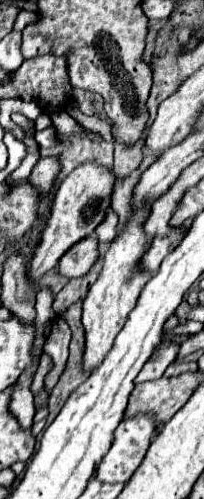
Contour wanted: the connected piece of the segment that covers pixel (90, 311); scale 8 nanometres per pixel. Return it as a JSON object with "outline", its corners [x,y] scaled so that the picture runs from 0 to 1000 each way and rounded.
{"outline":[[[676,423],[637,435],[608,463],[569,471],[569,479],[539,487],[539,499],[510,507],[510,535],[490,543],[480,563],[441,575],[431,595],[412,599],[412,627],[402,627],[402,651],[412,651],[412,743],[461,743],[520,715],[520,707],[549,699],[559,675],[608,655],[608,643],[627,627],[657,619],[686,579],[706,575],[706,563],[725,563],[735,547],[676,547],[667,527],[686,523],[706,499],[716,499],[716,475],[696,463],[716,423]]]}

